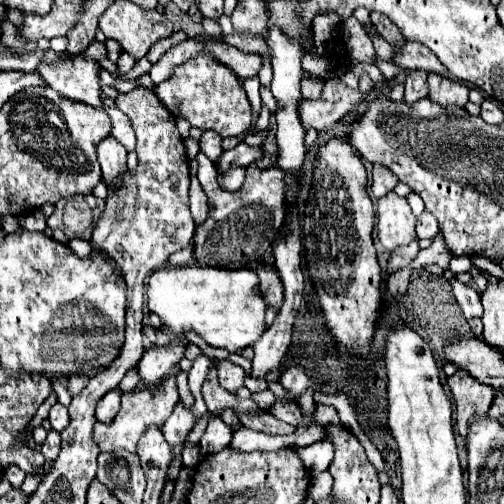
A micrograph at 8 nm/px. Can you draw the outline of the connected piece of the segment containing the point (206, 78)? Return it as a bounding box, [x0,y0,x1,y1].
[154,54,252,138]

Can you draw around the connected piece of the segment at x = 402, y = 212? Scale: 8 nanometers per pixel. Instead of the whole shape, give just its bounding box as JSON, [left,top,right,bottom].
[378,192,416,252]

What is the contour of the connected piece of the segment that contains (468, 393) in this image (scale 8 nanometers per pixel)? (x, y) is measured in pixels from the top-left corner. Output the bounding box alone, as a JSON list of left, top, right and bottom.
[448,370,494,438]

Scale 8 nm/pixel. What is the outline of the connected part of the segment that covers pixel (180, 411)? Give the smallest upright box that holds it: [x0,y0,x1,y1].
[164,404,194,482]

